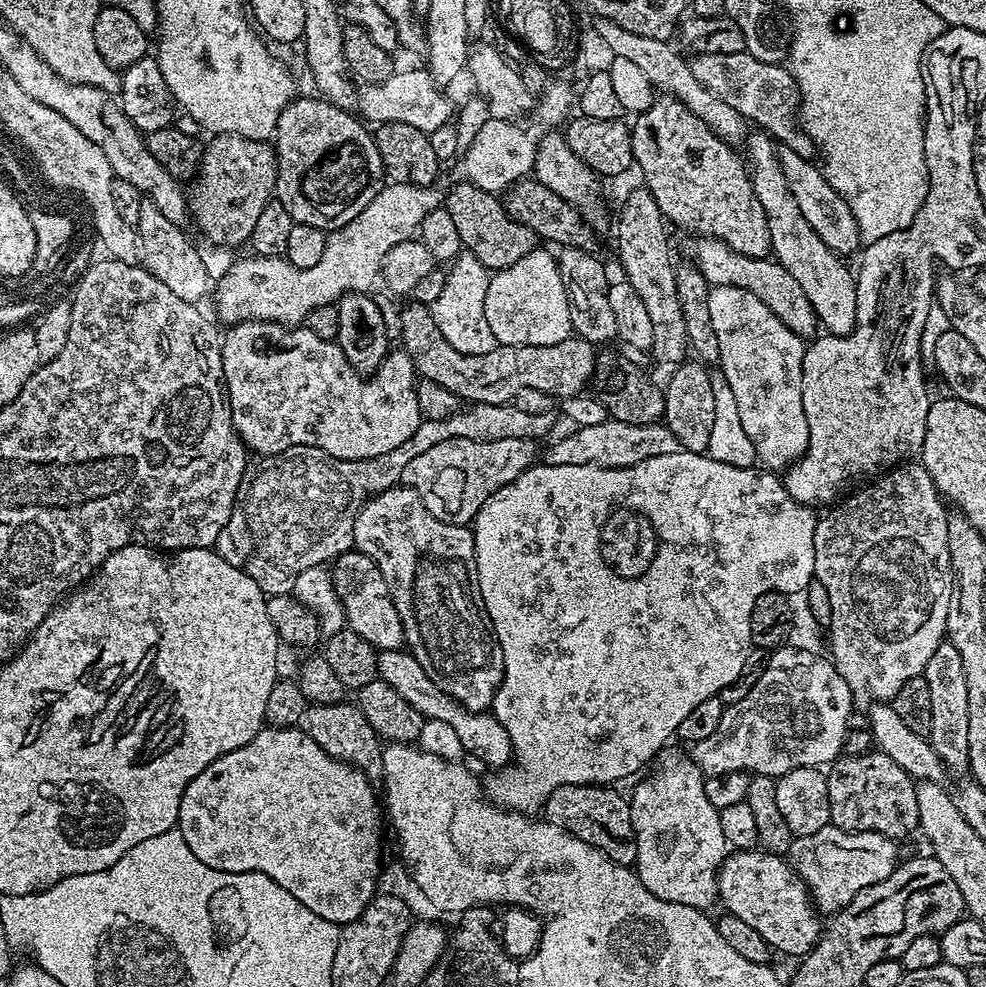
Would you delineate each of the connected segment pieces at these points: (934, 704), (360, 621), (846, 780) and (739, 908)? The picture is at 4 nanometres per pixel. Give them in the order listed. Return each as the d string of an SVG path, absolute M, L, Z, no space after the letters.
M941 642L926 662L923 678L930 694L930 724L927 735L949 773L968 768L968 735L970 734L970 698L966 690L966 670L962 670L962 654L950 642Z
M355 550L343 552L336 557L331 574L332 581L336 583L338 598L344 607L347 627L362 634L362 638L366 638L372 648L381 652L403 649L404 627L398 618L398 610L394 610L394 598L390 598L386 578L382 578L382 570L378 570L375 562L366 554Z
M869 750L869 752L861 756L841 755L839 758L832 761L826 772L828 777L828 789L830 790L831 823L844 832L877 832L883 836L890 836L893 840L900 842L903 841L903 836L910 835L912 831L915 833L920 827L920 823L918 822L918 796L916 794L917 781L909 776L906 770L898 766L896 762L880 762L880 764L878 764L878 762L872 762L872 764L870 764L870 770L868 770L868 760L884 760L885 758L887 758L886 753L879 750Z
M736 850L724 857L718 878L719 903L725 904L727 915L742 918L777 953L803 958L820 941L822 920L808 895L808 888L800 881L784 856L774 856L763 850Z

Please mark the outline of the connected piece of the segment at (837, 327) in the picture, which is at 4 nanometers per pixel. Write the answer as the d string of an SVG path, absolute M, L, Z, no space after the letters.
M764 130L749 131L746 137L746 164L750 169L754 194L758 194L758 202L762 202L762 210L766 210L766 226L770 226L771 255L790 270L790 275L802 285L802 291L809 298L816 311L819 323L825 333L833 336L846 336L856 325L858 310L858 294L853 269L847 268L845 261L814 230L810 230L810 222L802 218L802 210L794 194L790 194L790 186L786 186L786 176L782 174L780 163L776 157L777 141Z

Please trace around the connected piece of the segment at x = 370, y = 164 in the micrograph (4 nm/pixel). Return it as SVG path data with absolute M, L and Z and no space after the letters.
M315 95L293 98L286 106L286 110L282 110L282 114L278 118L278 126L274 137L274 147L276 149L276 191L275 199L282 206L286 206L286 210L290 214L293 222L305 224L306 226L318 226L325 230L335 230L344 228L350 222L354 222L354 218L358 218L358 214L362 214L362 210L366 210L366 206L370 206L370 202L376 197L377 192L382 187L382 181L385 179L384 164L382 158L379 157L378 146L375 145L375 138L371 131L364 129L365 125L351 111L334 106L326 99L317 98Z

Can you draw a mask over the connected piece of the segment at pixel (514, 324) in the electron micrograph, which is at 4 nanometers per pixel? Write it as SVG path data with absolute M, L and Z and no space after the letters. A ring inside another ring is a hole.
M537 246L508 268L491 273L484 317L490 322L490 330L494 330L497 344L554 346L554 342L562 342L573 335L566 286L562 286L557 257L543 252L542 248Z

